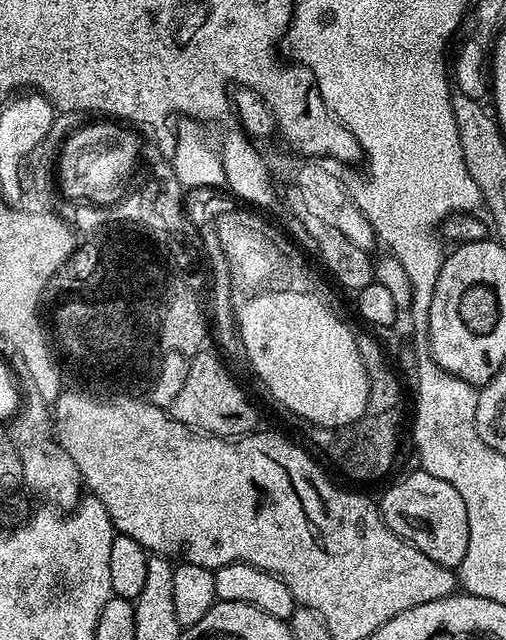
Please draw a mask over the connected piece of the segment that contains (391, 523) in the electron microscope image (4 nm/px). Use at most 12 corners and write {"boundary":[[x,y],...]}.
{"boundary":[[422,468],[381,498],[385,524],[434,564],[470,544],[454,484]]}

